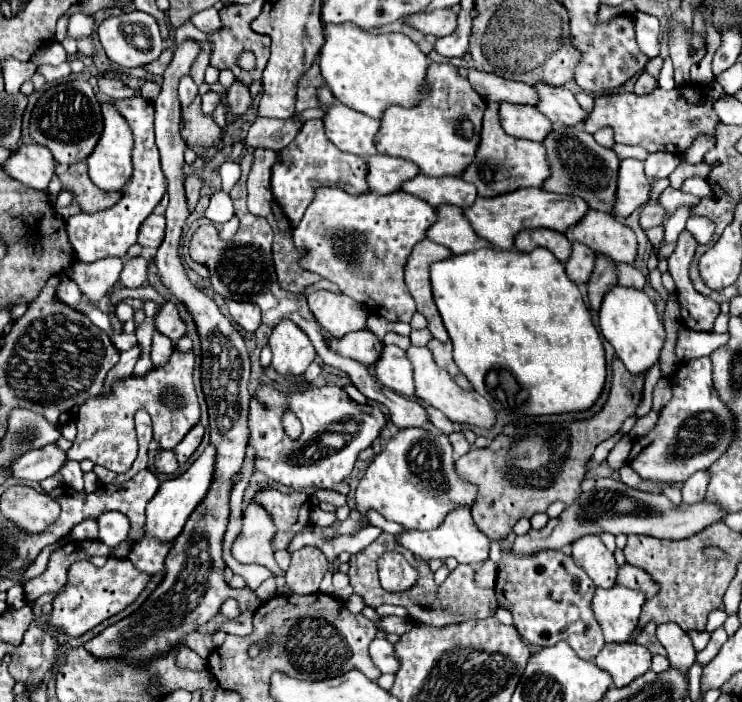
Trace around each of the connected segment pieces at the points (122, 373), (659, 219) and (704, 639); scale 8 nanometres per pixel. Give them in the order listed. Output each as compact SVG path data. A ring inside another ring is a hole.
M138 347L120 353L120 361L118 361L118 363L108 371L108 375L106 375L106 381L104 381L104 393L102 393L100 397L108 397L110 391L112 391L112 385L114 385L116 381L126 379L126 377L132 375L132 369L134 369L134 363L136 363L138 355L140 355L140 349L138 349Z
M646 205L640 213L640 225L642 229L650 229L654 225L662 225L664 223L664 209L660 205Z
M690 631L688 635L690 635L696 651L702 651L708 645L708 641L710 641L710 633L708 631Z

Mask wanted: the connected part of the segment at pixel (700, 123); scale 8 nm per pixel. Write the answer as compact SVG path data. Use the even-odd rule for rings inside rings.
M688 83L684 89L656 89L642 97L638 97L636 93L600 95L594 99L594 109L586 115L580 125L588 133L596 133L598 129L610 125L614 129L616 143L640 145L646 147L648 153L670 151L680 155L690 147L696 135L714 135L714 127L720 119L712 111L712 101L714 99L704 95L702 89L692 83Z

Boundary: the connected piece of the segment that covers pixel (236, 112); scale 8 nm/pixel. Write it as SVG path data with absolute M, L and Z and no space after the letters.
M238 81L226 91L226 103L228 103L228 111L232 113L232 117L242 117L248 107L252 105L252 97L248 93L248 87L238 85Z

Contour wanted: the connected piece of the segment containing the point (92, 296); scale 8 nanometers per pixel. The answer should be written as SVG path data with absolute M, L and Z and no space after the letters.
M118 257L100 259L96 263L76 261L76 269L68 269L68 275L72 281L78 283L80 293L88 301L96 303L116 285L116 281L122 273L122 265L124 265L124 261Z

